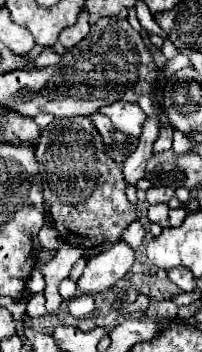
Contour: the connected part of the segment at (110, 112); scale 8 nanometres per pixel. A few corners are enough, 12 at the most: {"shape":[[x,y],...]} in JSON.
{"shape":[[112,103],[100,113],[116,129],[140,137],[144,111],[136,103]]}

